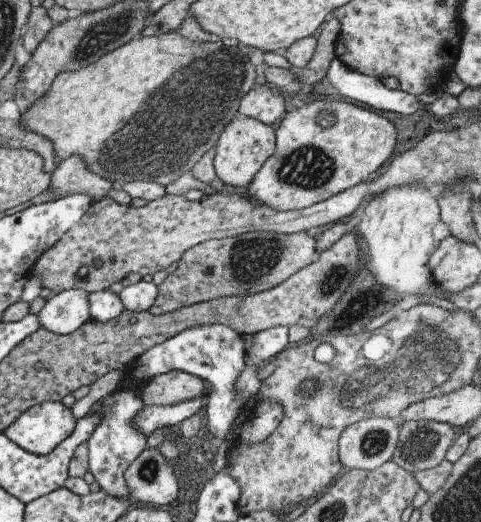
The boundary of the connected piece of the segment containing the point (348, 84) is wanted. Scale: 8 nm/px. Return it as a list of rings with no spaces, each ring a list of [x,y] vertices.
[[[337,59],[331,62],[326,79],[339,96],[355,100],[375,110],[385,110],[405,116],[405,114],[414,114],[419,108],[427,105],[401,89],[389,89],[381,79],[374,79],[372,76],[344,68],[342,62]]]

